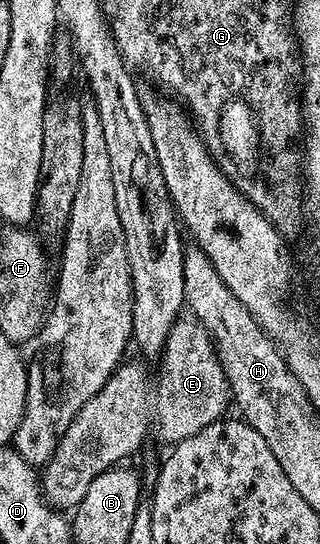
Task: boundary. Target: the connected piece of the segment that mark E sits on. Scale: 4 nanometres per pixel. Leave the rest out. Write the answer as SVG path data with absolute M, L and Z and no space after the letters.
M179 316L177 323L172 327L157 362L158 378L154 381L154 389L150 386L150 377L146 374L145 367L129 361L119 365L100 392L88 399L84 407L80 407L76 419L72 419L68 431L64 431L64 435L58 440L52 459L41 470L42 492L46 500L59 511L73 510L80 503L80 499L84 499L84 491L88 491L96 475L100 475L105 469L115 468L119 463L125 462L122 461L125 457L132 456L141 447L153 421L155 431L164 440L177 443L196 435L196 431L204 431L204 427L208 427L212 422L223 420L225 413L222 412L228 407L231 408L229 379L225 377L214 341L209 331L193 316Z

